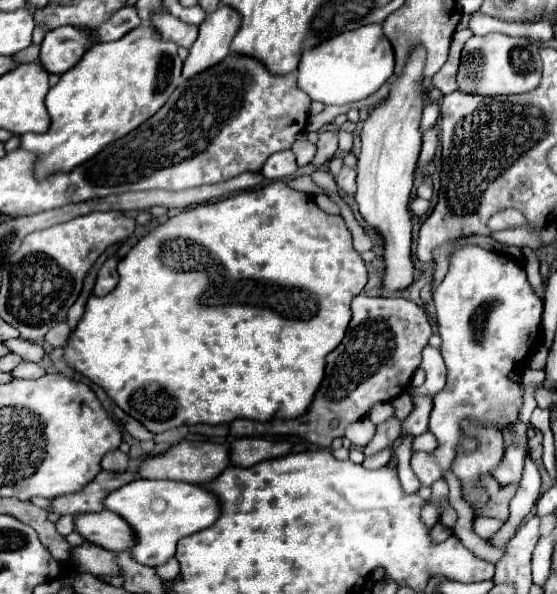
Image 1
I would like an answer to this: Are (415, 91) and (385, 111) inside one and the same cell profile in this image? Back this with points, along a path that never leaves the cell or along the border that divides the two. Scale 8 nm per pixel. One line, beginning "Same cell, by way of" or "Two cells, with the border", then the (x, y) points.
Same cell, by way of (406, 106)

